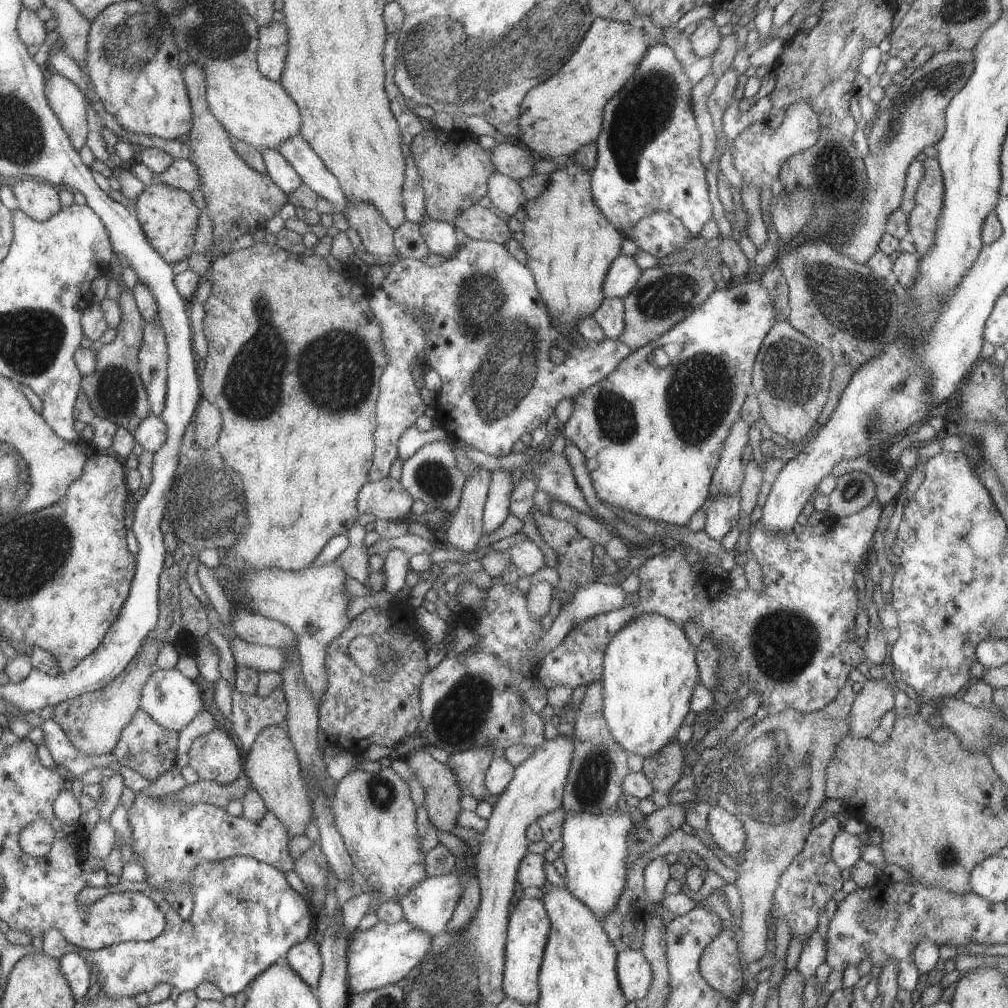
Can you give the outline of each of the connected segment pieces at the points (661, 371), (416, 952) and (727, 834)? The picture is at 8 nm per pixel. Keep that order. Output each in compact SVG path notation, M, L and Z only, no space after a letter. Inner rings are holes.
M746 277L742 281L730 282L725 289L715 289L705 300L699 304L699 308L691 310L683 320L671 326L665 334L656 338L653 342L641 346L623 358L611 374L607 374L603 380L581 390L579 394L573 394L572 412L565 424L561 427L563 435L568 443L575 444L585 458L585 466L589 474L590 482L596 492L596 497L607 506L623 508L633 514L647 518L655 522L663 522L665 525L672 525L676 533L683 531L691 514L703 506L709 494L709 484L713 476L717 461L719 460L723 445L731 425L739 420L740 408L743 400L751 389L751 371L753 363L761 346L767 330L775 322L777 313L776 305L771 303L765 286L761 286L759 277Z
M403 919L394 923L378 921L366 930L355 929L348 936L347 952L345 954L346 979L351 994L400 983L413 966L429 950L432 936L411 928Z
M719 805L709 808L705 834L729 856L743 848L745 832L741 822Z

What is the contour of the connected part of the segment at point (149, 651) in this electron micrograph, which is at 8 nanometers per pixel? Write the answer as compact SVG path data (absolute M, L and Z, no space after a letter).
M143 640L144 645L137 650L134 661L131 660L115 678L111 678L103 688L79 694L77 698L65 699L53 706L51 720L65 733L71 746L83 756L99 756L111 753L121 730L131 722L131 717L140 709L139 698L141 689L145 686L147 678L158 668L155 665L157 648L165 642L161 640Z

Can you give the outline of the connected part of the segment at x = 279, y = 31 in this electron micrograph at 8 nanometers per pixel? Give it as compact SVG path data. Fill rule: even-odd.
M273 19L267 26L258 28L256 52L257 70L269 80L279 82L287 54L287 31L284 23Z

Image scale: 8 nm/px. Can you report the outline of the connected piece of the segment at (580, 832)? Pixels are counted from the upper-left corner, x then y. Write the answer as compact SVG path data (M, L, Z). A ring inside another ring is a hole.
M618 808L605 810L599 814L573 814L563 810L560 839L560 856L565 865L564 886L582 902L597 918L601 919L615 908L623 884L628 876L625 870L627 858L627 832L632 828L630 814Z

